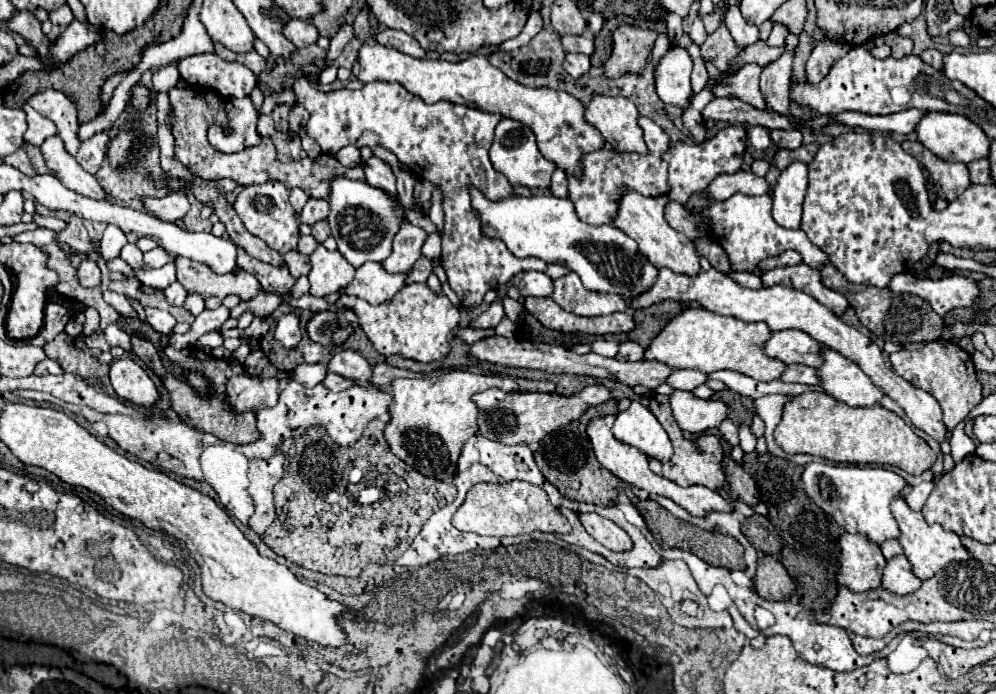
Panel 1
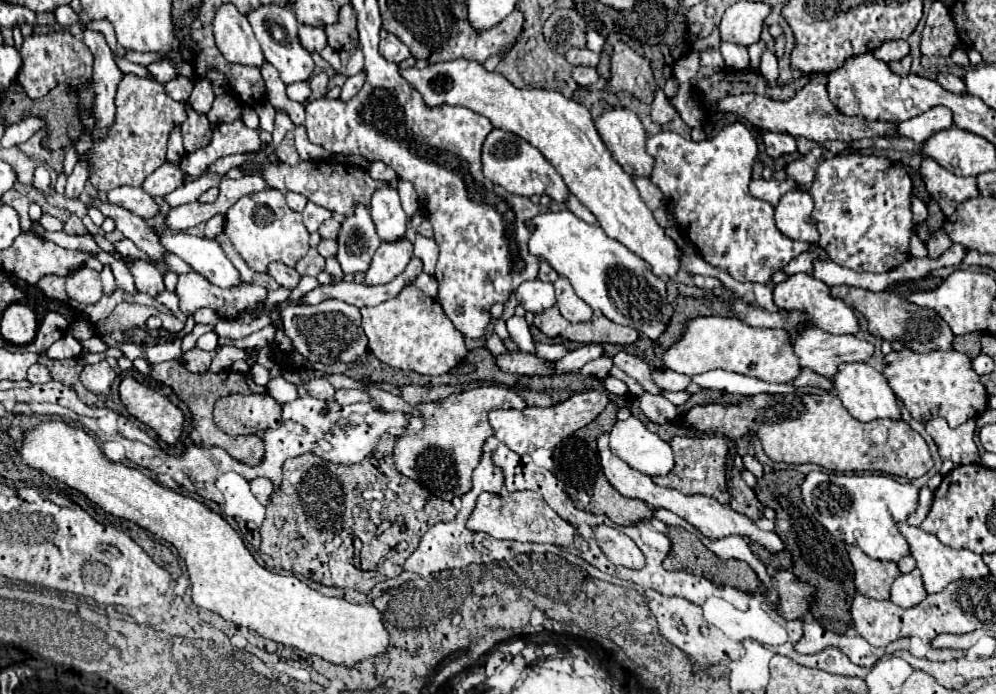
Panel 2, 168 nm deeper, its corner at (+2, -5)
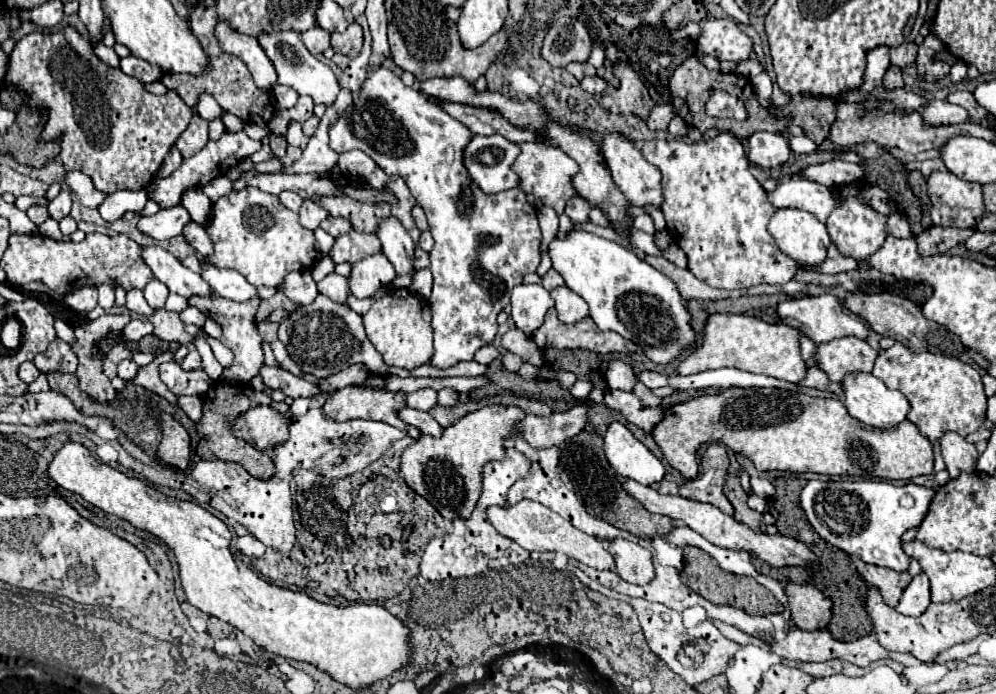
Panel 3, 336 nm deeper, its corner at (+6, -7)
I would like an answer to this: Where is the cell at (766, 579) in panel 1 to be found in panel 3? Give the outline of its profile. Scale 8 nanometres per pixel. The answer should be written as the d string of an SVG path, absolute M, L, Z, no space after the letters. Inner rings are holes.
M787 583L785 593L791 605L791 619L803 631L825 629L831 621L831 599L813 585Z

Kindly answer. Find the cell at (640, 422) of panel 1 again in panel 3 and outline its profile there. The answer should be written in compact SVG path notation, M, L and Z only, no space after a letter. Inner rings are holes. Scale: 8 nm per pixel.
M621 423L609 425L603 435L603 451L617 475L641 485L657 483L665 475L663 463Z

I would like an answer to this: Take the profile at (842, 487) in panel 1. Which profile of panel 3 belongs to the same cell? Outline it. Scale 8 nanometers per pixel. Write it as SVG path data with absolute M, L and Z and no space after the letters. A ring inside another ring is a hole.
M813 479L805 485L801 493L801 507L805 509L813 529L827 543L839 547L851 557L859 557L865 563L873 563L877 567L887 567L887 569L895 569L897 573L903 573L909 569L909 557L905 555L901 547L901 537L905 531L921 525L933 495L935 495L933 489L927 489L915 483L893 485L889 481L817 481Z

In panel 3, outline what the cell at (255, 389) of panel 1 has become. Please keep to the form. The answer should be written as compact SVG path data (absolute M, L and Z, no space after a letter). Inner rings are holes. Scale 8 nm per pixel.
M253 407L241 413L233 425L233 433L259 451L273 449L289 439L287 419L273 407Z

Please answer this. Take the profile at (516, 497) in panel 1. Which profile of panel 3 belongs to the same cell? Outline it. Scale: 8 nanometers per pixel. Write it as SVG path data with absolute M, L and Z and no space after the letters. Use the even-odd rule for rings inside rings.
M525 499L513 507L491 507L491 509L487 509L487 517L501 535L517 541L527 551L559 551L571 559L577 559L577 561L593 567L593 569L615 571L615 561L613 561L611 553L607 551L605 541L575 529L569 521L565 521L561 515L553 513L551 509L547 509L541 503Z

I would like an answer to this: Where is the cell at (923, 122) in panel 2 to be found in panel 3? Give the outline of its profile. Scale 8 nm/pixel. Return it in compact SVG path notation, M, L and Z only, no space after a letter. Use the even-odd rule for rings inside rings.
M933 101L923 109L923 119L931 125L949 125L949 123L967 123L969 115L967 109L961 105L953 105L947 101Z

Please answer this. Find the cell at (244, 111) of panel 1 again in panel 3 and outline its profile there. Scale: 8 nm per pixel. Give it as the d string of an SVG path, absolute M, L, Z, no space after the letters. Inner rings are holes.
M225 131L221 135L219 141L209 141L199 153L195 153L193 157L189 159L183 159L183 163L179 165L179 169L175 169L169 177L157 177L149 189L147 189L147 195L149 199L153 199L161 209L169 209L169 207L175 207L179 205L179 199L183 195L183 191L191 189L191 187L203 187L207 185L211 179L219 177L219 175L225 175L231 167L235 167L241 159L253 155L255 151L261 149L261 141L253 141L245 135L245 131L237 131L237 133L231 133L231 131Z

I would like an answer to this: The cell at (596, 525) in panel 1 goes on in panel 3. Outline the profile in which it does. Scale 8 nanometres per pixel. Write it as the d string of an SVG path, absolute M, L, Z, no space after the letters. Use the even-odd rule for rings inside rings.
M625 539L611 541L607 549L613 555L617 565L617 575L623 581L635 583L635 585L647 585L655 579L653 555L649 549Z

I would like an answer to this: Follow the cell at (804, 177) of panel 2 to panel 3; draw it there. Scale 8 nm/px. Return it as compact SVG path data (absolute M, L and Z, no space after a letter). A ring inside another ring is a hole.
M833 159L829 163L821 165L811 165L803 171L803 175L811 181L817 181L827 187L837 187L837 185L847 185L853 181L859 181L865 177L865 171L861 165L853 165L841 159Z

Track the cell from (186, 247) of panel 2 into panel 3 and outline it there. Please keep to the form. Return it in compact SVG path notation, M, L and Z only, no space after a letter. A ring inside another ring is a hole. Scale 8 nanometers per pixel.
M203 261L203 279L211 285L211 289L219 297L225 297L231 301L245 303L247 299L259 297L257 289L251 283L247 283L247 279L233 269L217 269Z

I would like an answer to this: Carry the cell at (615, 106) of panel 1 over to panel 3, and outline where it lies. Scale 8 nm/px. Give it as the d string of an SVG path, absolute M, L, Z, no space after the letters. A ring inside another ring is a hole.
M607 133L601 137L601 151L607 159L607 165L609 165L609 171L611 171L611 177L613 181L617 183L619 191L625 195L625 199L629 201L629 205L635 205L635 207L657 207L661 209L663 205L663 189L661 189L661 171L647 163L639 151L639 147L619 135L619 133Z

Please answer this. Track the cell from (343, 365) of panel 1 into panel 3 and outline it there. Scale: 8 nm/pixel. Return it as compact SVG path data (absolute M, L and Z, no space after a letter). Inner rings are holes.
M405 407L405 409L399 411L399 417L401 417L405 423L415 425L417 429L421 429L423 435L439 437L441 431L443 431L443 427L441 427L429 413L425 413L425 411L417 411L417 409L409 409L409 407Z

